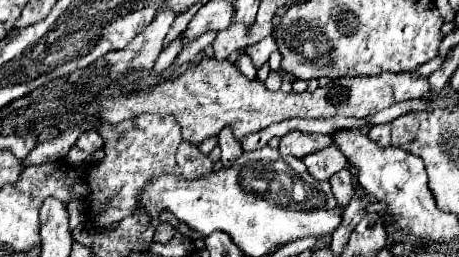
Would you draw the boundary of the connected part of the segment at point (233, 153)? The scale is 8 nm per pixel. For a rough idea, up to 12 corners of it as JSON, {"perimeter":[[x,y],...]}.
{"perimeter":[[223,129],[219,137],[221,163],[231,167],[243,155],[243,149],[231,129]]}

